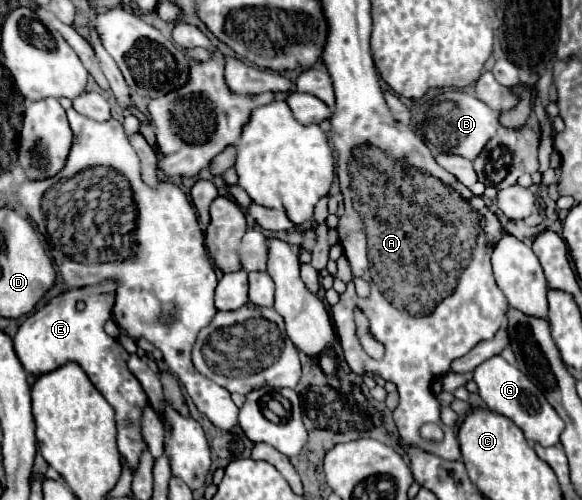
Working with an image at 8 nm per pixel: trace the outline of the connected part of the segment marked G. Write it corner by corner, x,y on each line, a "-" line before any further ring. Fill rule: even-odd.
493,356
485,362
481,362
473,370
473,382
479,388
479,396
489,406
489,410
495,410
507,418
511,418
525,434
529,444
541,444
541,446
555,446
559,442
559,436
565,428
559,414
551,408
543,392
513,364
503,360
501,356

